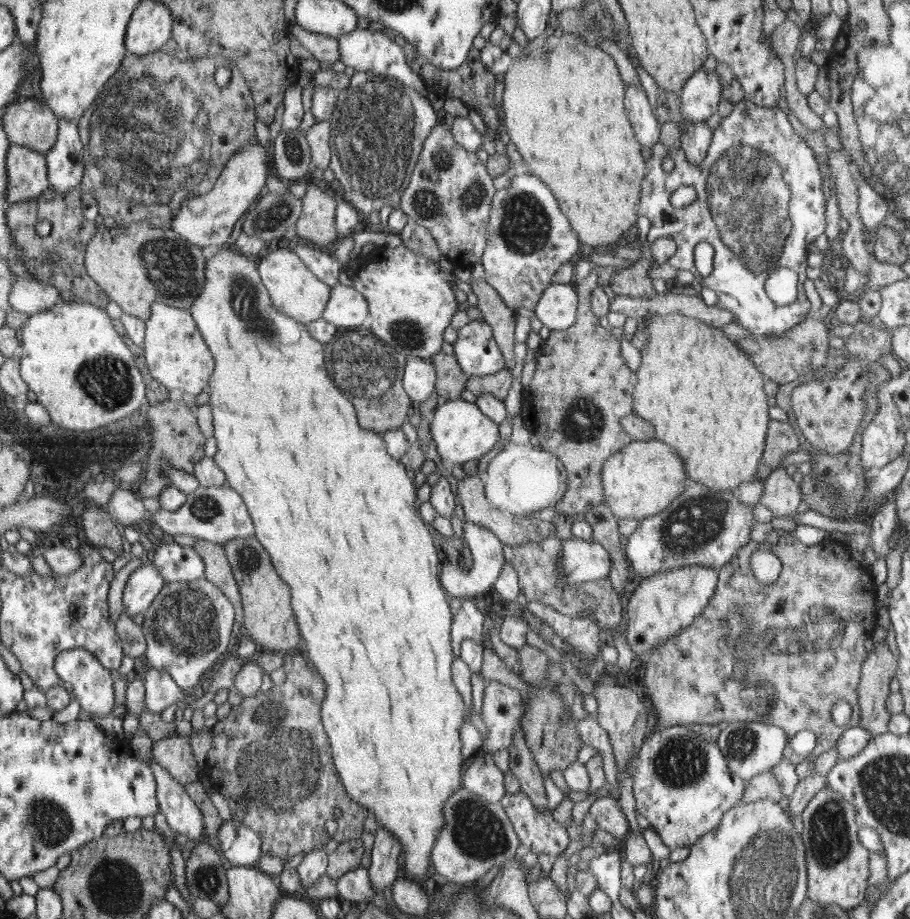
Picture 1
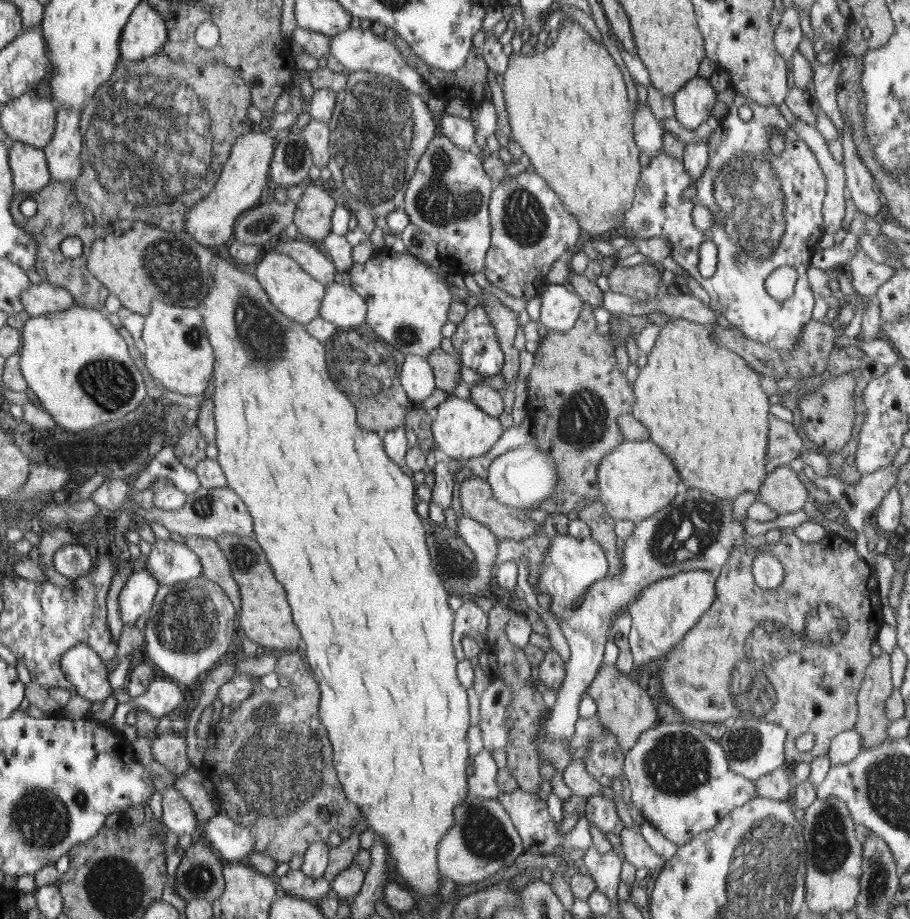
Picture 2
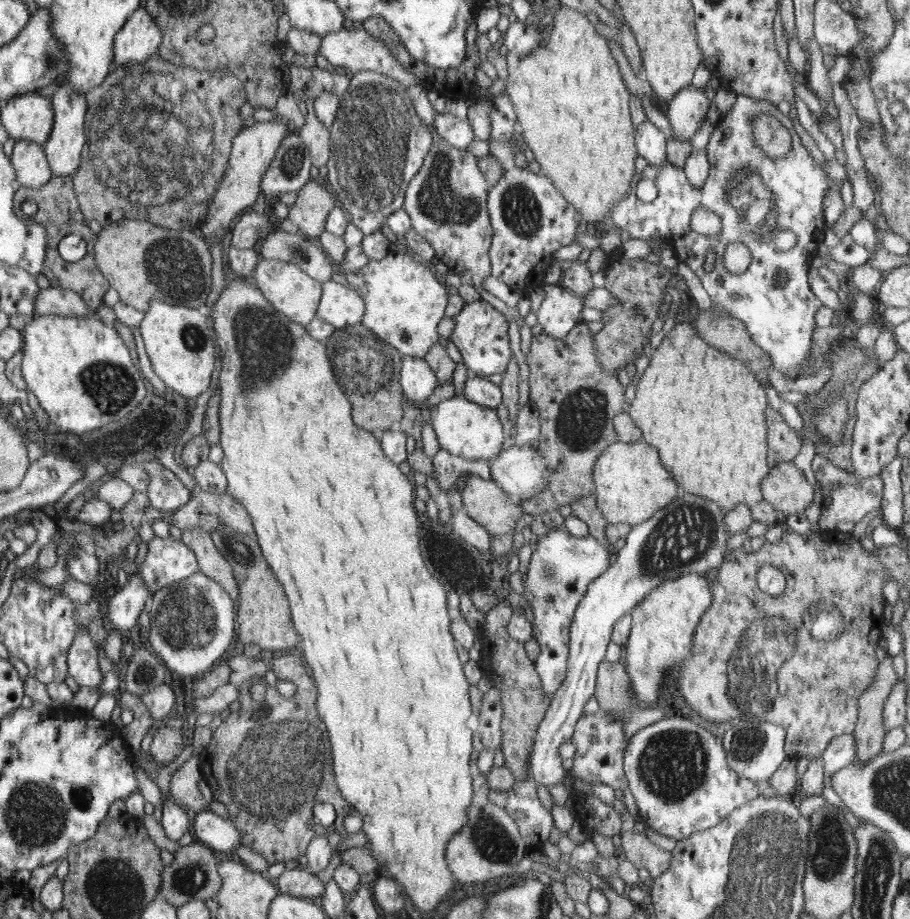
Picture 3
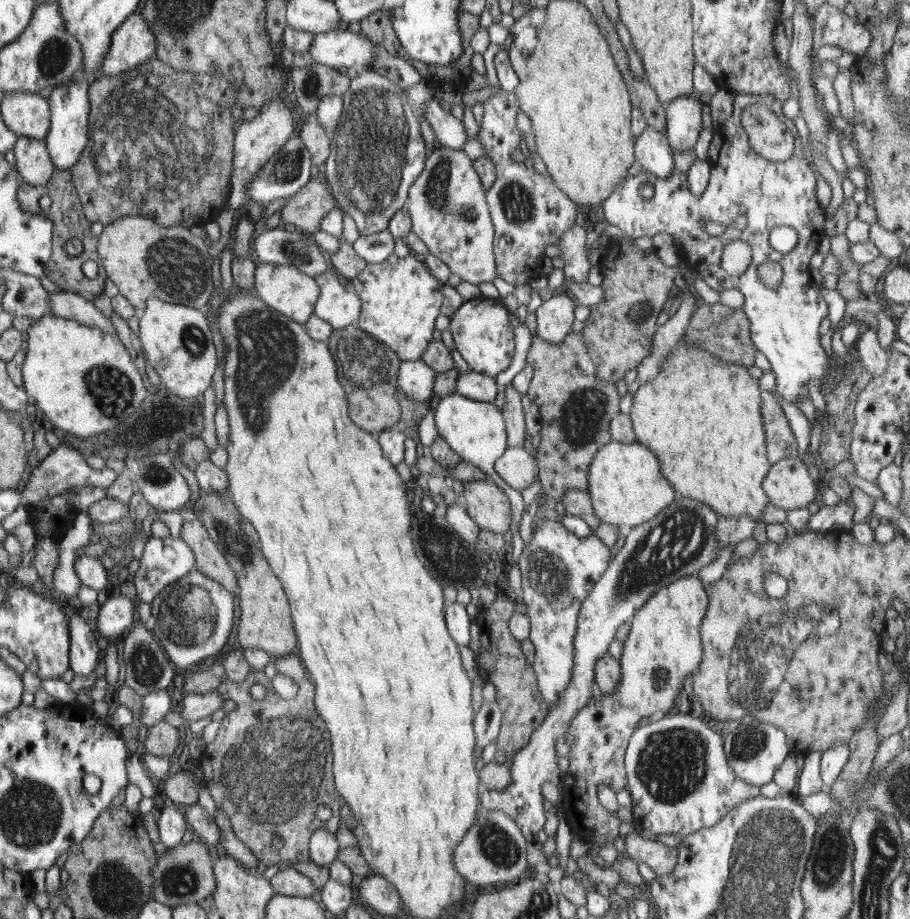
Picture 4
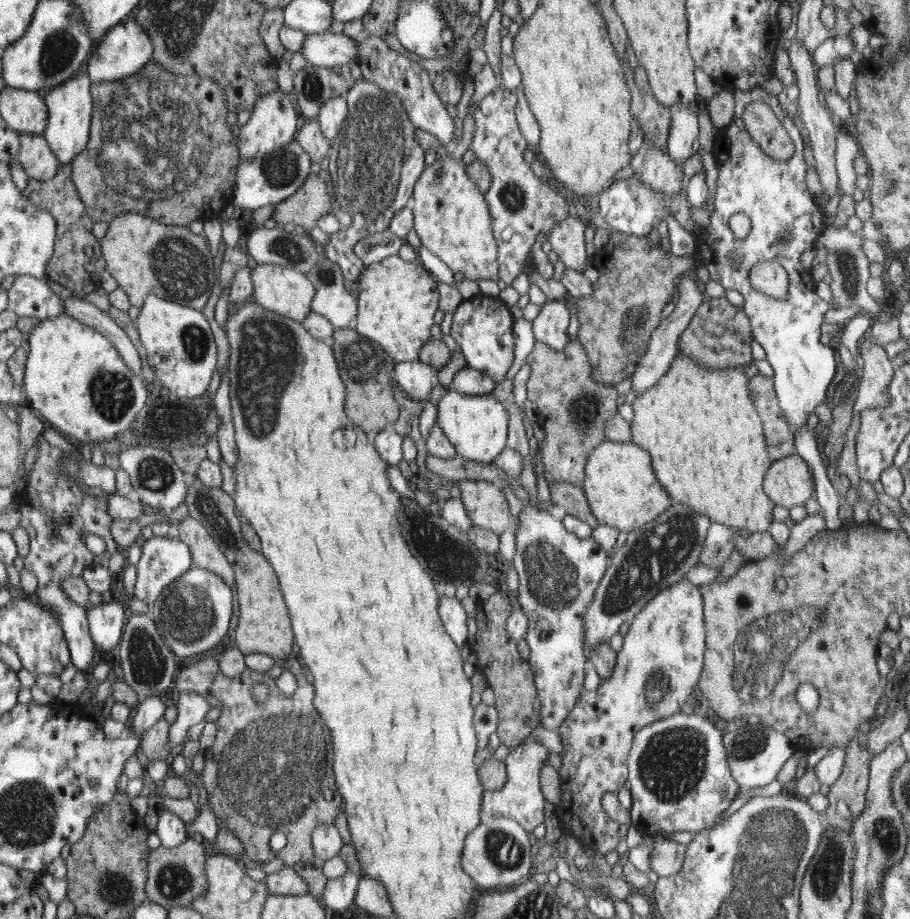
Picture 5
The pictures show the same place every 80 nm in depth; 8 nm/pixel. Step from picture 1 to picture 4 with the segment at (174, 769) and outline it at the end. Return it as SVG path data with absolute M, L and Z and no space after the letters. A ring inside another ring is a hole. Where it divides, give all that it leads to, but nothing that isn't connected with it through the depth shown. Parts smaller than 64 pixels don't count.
M165 721L152 726L144 742L145 752L162 758L172 758L180 749L180 728L175 728Z

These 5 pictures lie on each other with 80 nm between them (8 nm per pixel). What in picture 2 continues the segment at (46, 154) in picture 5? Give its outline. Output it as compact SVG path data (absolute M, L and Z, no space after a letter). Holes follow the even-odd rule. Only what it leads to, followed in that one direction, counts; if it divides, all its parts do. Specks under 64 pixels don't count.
M14 141L10 148L10 167L16 186L15 193L30 194L42 190L50 182L44 150L25 142Z

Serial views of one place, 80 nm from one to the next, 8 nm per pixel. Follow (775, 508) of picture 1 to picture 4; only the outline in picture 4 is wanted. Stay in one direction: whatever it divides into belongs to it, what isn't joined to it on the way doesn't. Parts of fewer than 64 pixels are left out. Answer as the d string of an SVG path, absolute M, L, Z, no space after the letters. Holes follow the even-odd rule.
M786 457L771 465L761 485L769 502L786 511L807 508L811 502L819 499L813 471L809 470L799 457Z

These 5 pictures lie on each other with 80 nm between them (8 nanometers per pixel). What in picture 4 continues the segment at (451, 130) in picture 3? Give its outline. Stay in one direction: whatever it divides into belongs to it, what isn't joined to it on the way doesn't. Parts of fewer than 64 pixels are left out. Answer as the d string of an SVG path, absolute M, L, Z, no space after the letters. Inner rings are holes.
M432 97L425 104L424 118L436 135L437 144L452 149L462 149L466 142L466 131L462 120L456 119L450 112L440 108L438 100Z

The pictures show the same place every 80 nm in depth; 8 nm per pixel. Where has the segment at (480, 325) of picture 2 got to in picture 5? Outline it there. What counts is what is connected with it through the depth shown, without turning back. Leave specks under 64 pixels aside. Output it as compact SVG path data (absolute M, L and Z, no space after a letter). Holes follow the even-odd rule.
M482 293L464 300L455 308L450 335L460 345L467 366L480 370L497 383L504 380L514 363L514 336L512 336L512 314L508 306L497 296Z

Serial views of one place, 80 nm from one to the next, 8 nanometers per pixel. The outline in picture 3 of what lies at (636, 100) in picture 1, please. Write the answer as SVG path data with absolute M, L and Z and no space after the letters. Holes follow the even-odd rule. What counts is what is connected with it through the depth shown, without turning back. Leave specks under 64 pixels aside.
M645 120L636 129L636 146L646 162L652 166L663 166L667 162L666 136L658 127Z

